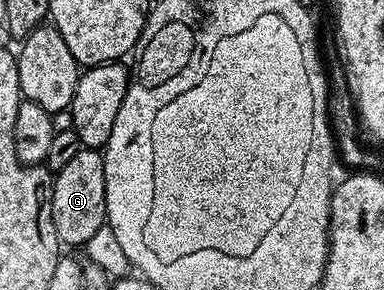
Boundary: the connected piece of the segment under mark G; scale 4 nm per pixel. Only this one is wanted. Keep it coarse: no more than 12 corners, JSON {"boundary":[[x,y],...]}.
{"boundary":[[79,148],[54,175],[51,215],[64,247],[107,225],[105,164]]}

